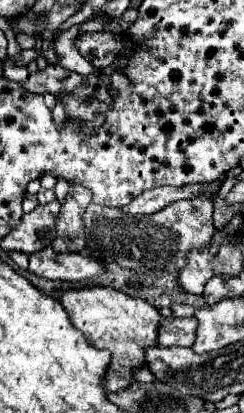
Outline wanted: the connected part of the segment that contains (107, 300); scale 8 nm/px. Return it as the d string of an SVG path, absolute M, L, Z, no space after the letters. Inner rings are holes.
M86 286L86 288L62 290L62 292L56 292L56 296L66 308L74 328L84 332L84 336L92 346L110 350L112 360L104 376L104 390L120 392L128 388L128 384L132 382L132 370L136 366L142 366L144 362L144 348L156 344L156 324L160 324L160 318L162 318L160 312L152 308L148 302L136 300L108 286L106 288Z

